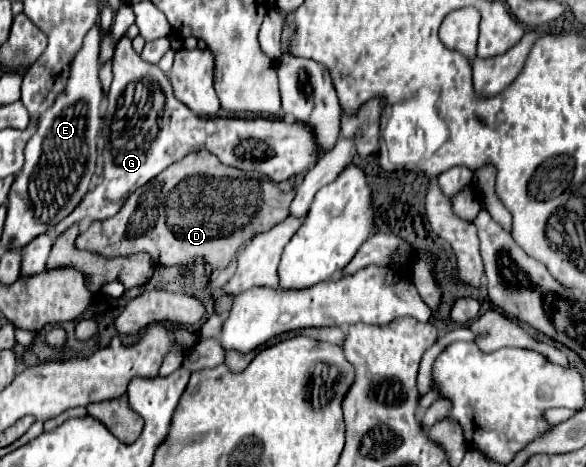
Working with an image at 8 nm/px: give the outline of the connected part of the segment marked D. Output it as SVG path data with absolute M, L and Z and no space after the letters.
M200 150L174 162L170 168L152 178L146 186L130 194L122 210L114 218L104 222L92 222L84 232L78 234L76 248L94 252L104 258L120 258L144 252L152 258L152 262L180 268L188 268L190 264L194 264L196 258L202 258L206 260L206 266L216 272L228 268L234 254L242 246L246 246L256 234L262 234L282 222L288 216L288 206L294 196L296 190L282 192L274 182L256 182L248 172L224 166L214 154Z

